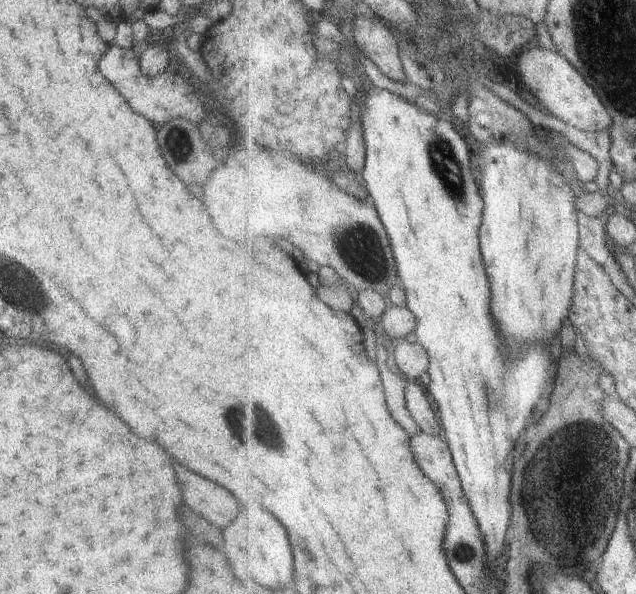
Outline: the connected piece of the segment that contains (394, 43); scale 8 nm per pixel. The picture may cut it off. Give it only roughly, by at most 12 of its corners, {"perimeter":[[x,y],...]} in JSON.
{"perimeter":[[357,16],[355,45],[390,79],[408,82],[382,17]]}

